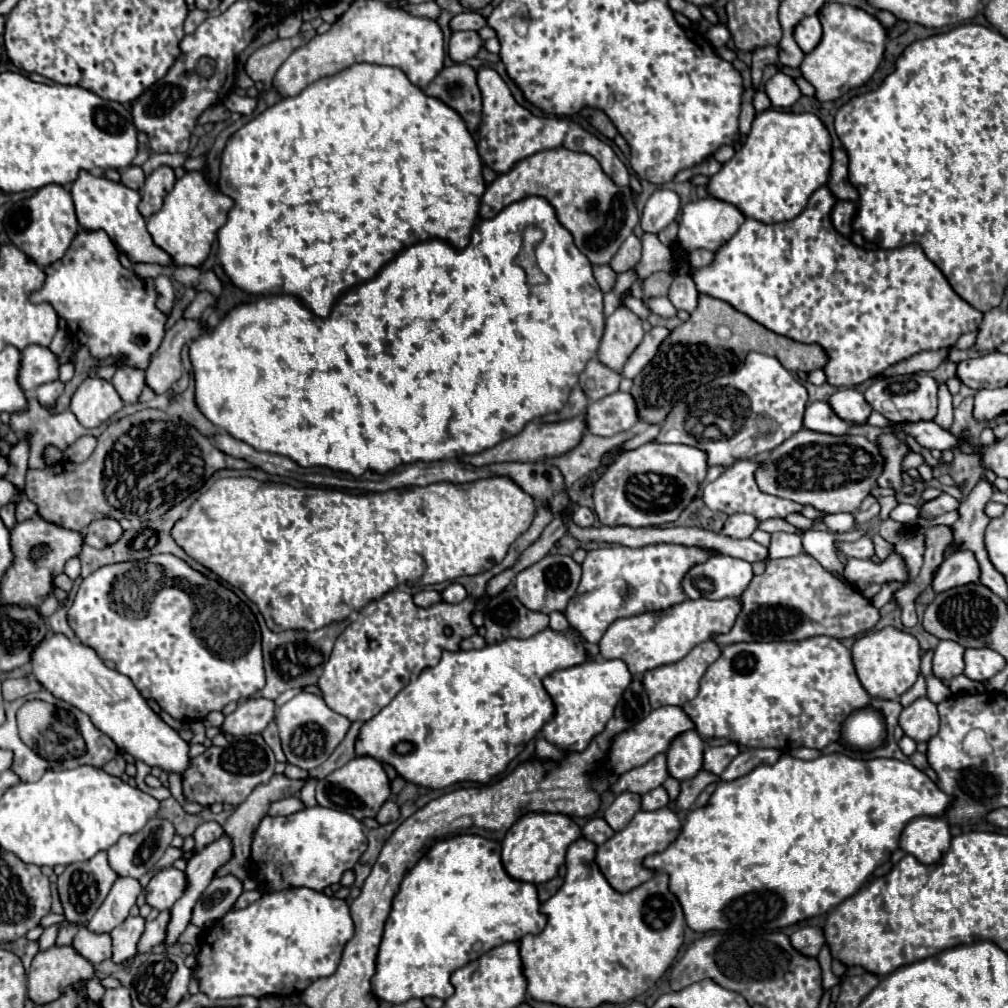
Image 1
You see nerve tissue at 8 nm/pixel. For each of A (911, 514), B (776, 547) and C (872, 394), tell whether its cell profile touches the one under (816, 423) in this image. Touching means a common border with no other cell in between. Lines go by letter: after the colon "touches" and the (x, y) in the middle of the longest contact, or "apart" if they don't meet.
A: apart
B: apart
C: apart

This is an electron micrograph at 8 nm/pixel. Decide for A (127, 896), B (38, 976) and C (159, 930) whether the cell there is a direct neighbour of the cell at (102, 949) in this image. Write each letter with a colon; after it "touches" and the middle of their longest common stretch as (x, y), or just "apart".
A: touches (96, 932)
B: touches (82, 955)
C: apart

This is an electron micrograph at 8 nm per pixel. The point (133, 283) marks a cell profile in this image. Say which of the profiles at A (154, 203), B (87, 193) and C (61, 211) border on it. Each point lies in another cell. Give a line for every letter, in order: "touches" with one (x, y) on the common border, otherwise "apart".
A: apart
B: touches (106, 234)
C: touches (65, 252)

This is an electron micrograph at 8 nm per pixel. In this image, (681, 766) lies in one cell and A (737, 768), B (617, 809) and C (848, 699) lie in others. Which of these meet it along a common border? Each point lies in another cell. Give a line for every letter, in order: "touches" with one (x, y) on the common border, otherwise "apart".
A: apart
B: apart
C: touches (700, 735)

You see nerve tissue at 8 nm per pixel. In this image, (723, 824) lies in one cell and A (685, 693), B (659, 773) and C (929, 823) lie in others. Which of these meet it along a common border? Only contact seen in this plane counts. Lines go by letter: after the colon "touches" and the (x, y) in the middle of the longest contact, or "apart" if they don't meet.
A: apart
B: apart
C: touches (915, 818)

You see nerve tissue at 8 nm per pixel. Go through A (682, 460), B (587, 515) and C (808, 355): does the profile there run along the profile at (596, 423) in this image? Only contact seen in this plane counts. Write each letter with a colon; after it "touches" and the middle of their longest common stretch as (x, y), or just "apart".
A: apart
B: apart
C: touches (635, 405)

